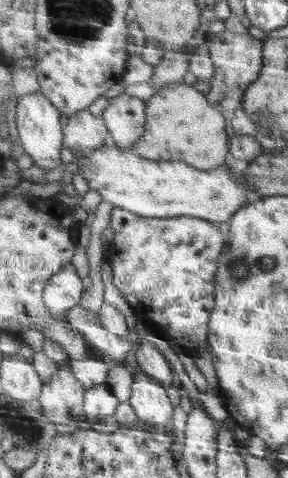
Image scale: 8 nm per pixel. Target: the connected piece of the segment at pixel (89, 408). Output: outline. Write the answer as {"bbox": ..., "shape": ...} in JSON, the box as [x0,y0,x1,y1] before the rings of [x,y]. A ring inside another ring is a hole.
{"bbox":[84,384,121,424],"shape":[[[107,384],[98,385],[87,391],[84,419],[95,424],[115,416],[120,404],[121,400]]]}

